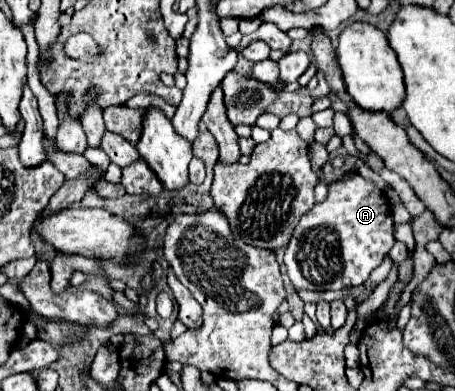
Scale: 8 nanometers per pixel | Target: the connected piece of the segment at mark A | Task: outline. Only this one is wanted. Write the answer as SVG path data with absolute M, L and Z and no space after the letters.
M358 173L346 177L338 185L330 185L328 197L314 205L308 213L302 215L300 223L296 225L292 239L288 243L284 265L288 271L288 277L296 289L310 289L310 291L336 291L344 287L362 285L372 269L376 269L384 255L394 245L394 221L392 221L392 207L388 203L388 197L384 191L380 191L374 183L362 179Z

